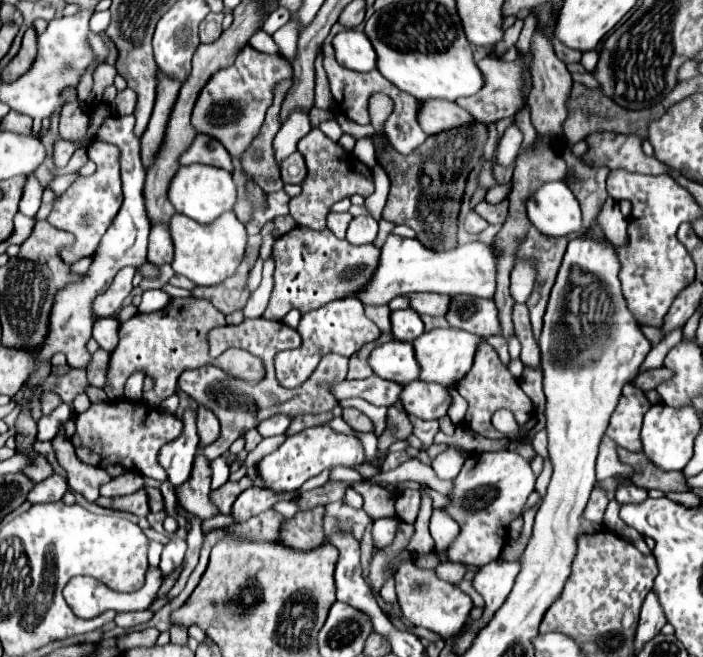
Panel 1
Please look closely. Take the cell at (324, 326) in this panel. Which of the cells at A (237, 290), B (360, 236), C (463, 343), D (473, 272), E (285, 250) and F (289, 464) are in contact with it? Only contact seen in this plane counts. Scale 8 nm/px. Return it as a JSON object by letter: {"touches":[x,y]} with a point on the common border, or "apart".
{"A":"apart","B":"apart","C":"apart","D":{"touches":[358,300]},"E":{"touches":[327,303]},"F":"apart"}

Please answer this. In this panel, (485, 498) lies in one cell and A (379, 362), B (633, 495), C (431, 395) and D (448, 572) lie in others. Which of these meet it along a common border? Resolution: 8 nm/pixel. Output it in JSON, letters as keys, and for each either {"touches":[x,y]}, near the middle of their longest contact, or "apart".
{"A":"apart","B":"apart","C":"apart","D":{"touches":[457,562]}}

